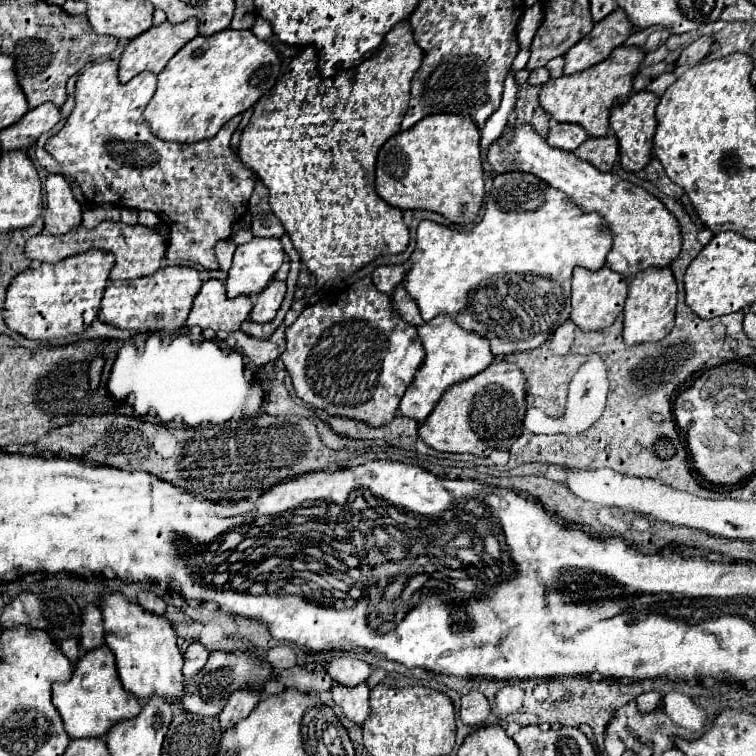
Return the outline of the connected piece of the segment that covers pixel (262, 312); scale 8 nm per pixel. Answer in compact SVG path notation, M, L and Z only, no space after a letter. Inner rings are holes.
M271 280L271 284L257 296L257 302L251 310L251 320L253 322L269 322L275 318L275 312L279 310L283 296L285 296L285 282L283 280Z

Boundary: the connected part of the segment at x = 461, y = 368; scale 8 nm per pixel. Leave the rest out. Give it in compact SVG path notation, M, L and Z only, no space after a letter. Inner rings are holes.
M435 316L431 322L421 324L417 330L419 330L419 338L423 342L425 360L423 360L421 368L417 370L413 384L403 394L403 398L399 402L399 412L417 422L423 422L431 414L431 410L435 408L435 404L439 402L439 398L443 396L443 392L447 388L477 376L489 364L493 364L495 358L491 354L489 342L485 338L459 328L457 322L451 320L451 316Z

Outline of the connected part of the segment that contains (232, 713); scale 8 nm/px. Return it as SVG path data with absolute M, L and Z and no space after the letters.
M237 690L237 692L233 692L229 696L229 700L227 700L227 706L219 714L221 730L225 732L227 728L235 726L239 720L247 718L251 714L251 710L259 704L259 700L261 700L259 696L261 694L253 692L253 690Z

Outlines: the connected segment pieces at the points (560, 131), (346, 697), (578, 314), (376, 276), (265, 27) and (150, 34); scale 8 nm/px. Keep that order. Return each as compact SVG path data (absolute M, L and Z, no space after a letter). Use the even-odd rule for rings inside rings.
M559 122L549 130L547 144L555 146L555 148L561 148L561 150L567 150L567 152L573 152L587 138L589 138L589 134L581 126L577 126L577 124L561 124Z
M359 684L355 688L347 686L333 686L331 688L333 702L343 710L343 714L353 722L353 724L363 724L365 718L369 716L369 688L367 684Z
M603 266L601 270L587 270L575 268L573 270L573 296L571 296L571 320L585 332L607 328L613 324L617 314L623 310L627 298L627 278L619 276L619 272L611 272L611 268Z
M377 266L371 280L379 292L391 292L399 282L403 282L407 266Z
M268 20L255 21L251 31L260 40L267 40L273 34L271 23Z
M185 20L181 24L171 24L171 22L163 22L159 26L151 26L149 30L145 30L143 34L139 34L137 38L133 38L121 58L119 58L119 82L129 82L133 76L137 76L139 72L143 70L149 70L153 74L159 74L165 64L173 58L173 54L183 46L187 44L189 40L193 40L199 32L197 32L197 26L199 26L199 20Z

